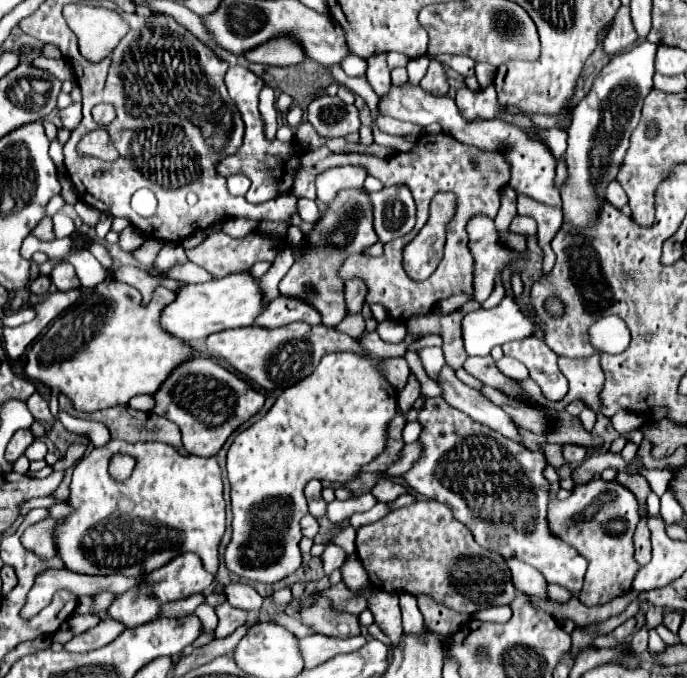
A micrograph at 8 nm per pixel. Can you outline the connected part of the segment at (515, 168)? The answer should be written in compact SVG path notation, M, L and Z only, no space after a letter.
M410 81L404 85L390 85L390 91L384 97L380 97L380 101L378 101L378 111L380 111L380 115L388 115L398 121L410 121L410 123L416 123L422 127L426 127L430 123L440 123L446 135L452 135L456 141L466 143L466 145L500 147L500 151L504 151L504 155L508 155L508 161L512 163L510 187L516 193L536 199L538 203L560 209L560 193L554 187L556 159L552 157L552 153L548 151L546 145L542 145L540 141L530 141L518 127L508 125L500 119L482 119L480 117L474 121L466 121L460 115L460 109L456 107L452 97L430 95L424 89L420 89L418 85L412 85Z

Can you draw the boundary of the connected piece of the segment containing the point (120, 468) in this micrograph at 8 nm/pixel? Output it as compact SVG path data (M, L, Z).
M114 455L112 463L109 464L109 474L116 481L126 481L136 467L136 461L128 455Z

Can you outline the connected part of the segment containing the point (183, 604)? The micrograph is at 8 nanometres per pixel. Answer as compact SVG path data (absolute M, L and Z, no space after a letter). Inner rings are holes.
M200 593L196 595L188 595L186 599L178 599L178 601L172 601L172 603L164 603L160 607L160 613L158 617L168 617L168 619L180 619L184 615L190 615L194 613L194 609L204 603L204 597Z

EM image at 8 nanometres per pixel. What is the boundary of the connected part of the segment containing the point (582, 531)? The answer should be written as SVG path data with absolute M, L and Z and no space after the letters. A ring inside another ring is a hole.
M596 477L590 483L578 485L564 501L552 499L548 505L548 523L552 523L552 531L556 531L560 539L568 541L568 545L580 551L580 555L588 561L580 603L588 607L604 605L630 591L632 579L640 569L634 561L632 543L632 535L638 525L638 501L630 489L616 479L604 481Z

